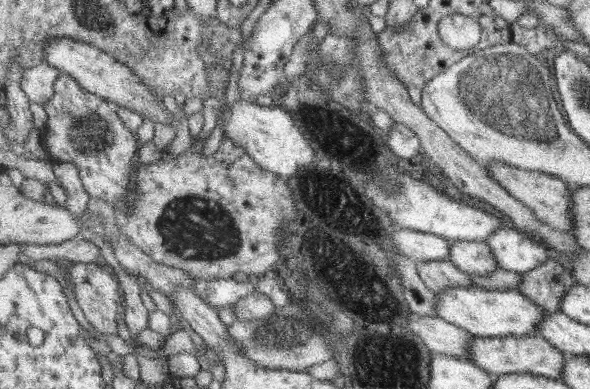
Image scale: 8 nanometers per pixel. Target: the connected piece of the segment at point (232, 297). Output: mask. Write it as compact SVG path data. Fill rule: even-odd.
M261 275L249 276L246 282L236 282L232 278L200 279L195 283L195 290L213 309L219 309L225 305L235 305L241 298L257 292L259 279Z

